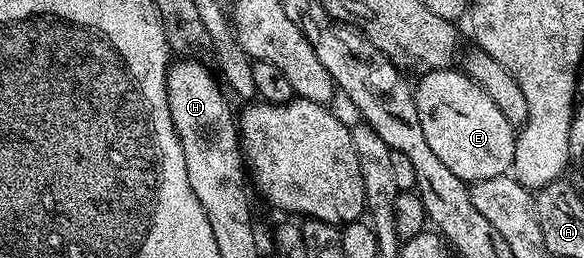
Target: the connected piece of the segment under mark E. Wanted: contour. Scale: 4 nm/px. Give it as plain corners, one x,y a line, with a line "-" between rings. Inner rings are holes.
448,68
434,70
422,75
414,83
415,103
417,104
417,117
421,119
421,128
425,132
425,140
429,148
445,163
445,168
453,172
453,176
460,178
468,184
481,180
493,180
493,176
507,174
515,164
516,127
505,120
501,108
485,96
485,92
462,69

